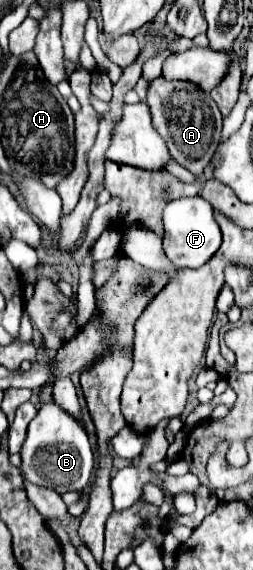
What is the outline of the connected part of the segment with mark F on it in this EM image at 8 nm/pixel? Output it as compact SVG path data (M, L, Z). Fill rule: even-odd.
M201 195L181 197L181 199L171 201L165 207L163 223L165 223L163 249L165 249L165 255L171 261L175 261L175 265L201 267L211 259L211 255L221 245L221 229L213 217L213 207Z

